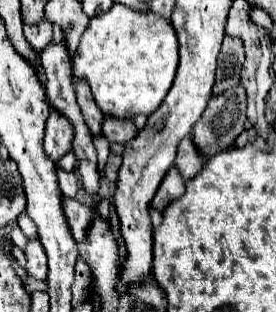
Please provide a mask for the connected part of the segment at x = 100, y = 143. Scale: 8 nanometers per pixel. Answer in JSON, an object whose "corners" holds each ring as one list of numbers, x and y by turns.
{"corners":[[99,137,99,139,93,139,95,143,95,149,97,149,97,158,98,158,98,171,101,172,109,157,109,143,105,137]]}

